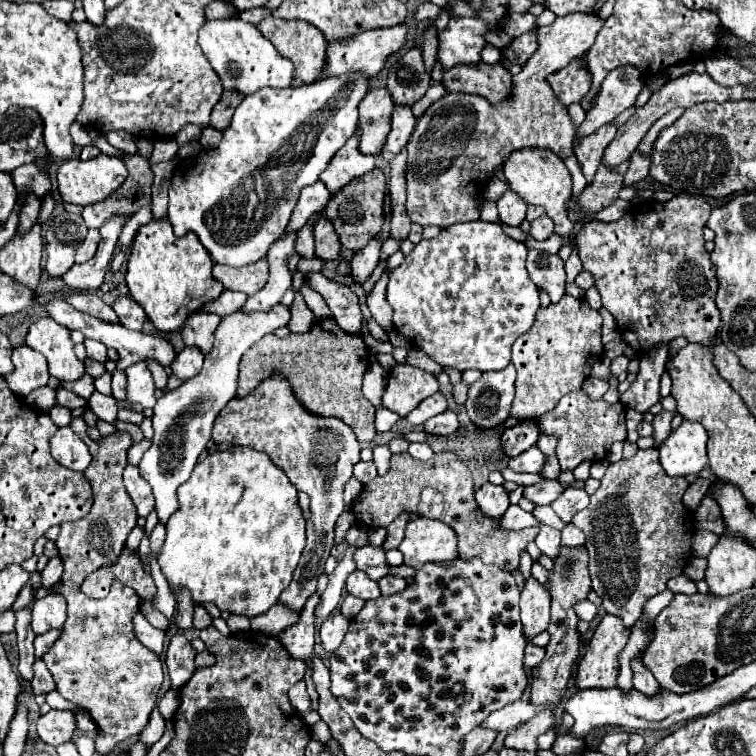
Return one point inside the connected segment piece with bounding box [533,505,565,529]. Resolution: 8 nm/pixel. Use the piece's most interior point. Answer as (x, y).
(546, 515)

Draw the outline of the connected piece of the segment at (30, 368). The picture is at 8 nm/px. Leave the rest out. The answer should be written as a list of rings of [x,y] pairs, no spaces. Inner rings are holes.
[[[23,345],[13,351],[13,365],[15,371],[5,377],[9,389],[17,397],[27,397],[31,391],[47,385],[49,373],[47,373],[47,361],[41,353],[33,351],[31,347]]]

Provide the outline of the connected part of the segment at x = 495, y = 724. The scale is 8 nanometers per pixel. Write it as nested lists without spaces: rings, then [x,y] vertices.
[[[519,699],[519,701],[513,701],[509,705],[505,705],[503,709],[491,713],[491,717],[487,717],[487,721],[483,721],[481,727],[485,729],[495,729],[497,733],[501,731],[511,731],[515,727],[519,727],[521,723],[529,721],[535,713],[535,707],[525,701],[525,699]]]

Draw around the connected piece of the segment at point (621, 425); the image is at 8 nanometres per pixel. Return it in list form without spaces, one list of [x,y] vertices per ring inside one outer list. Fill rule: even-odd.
[[[583,391],[567,393],[567,397],[563,397],[555,409],[551,409],[551,413],[545,413],[535,419],[541,425],[541,433],[559,435],[555,453],[557,453],[561,469],[575,469],[583,459],[599,461],[609,453],[609,449],[615,441],[627,439],[625,407],[621,403],[611,405],[603,399],[591,401],[591,399],[587,399],[587,395]]]

